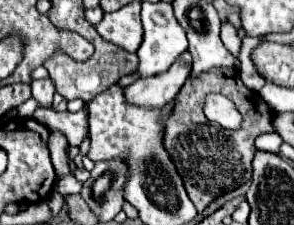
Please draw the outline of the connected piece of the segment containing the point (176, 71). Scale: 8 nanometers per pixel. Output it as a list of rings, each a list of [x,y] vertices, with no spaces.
[[[184,51],[184,55],[180,55],[178,61],[174,61],[174,65],[164,75],[138,79],[132,85],[124,87],[124,97],[126,101],[130,101],[130,105],[160,109],[178,95],[190,75],[190,69],[192,57],[188,51]]]

